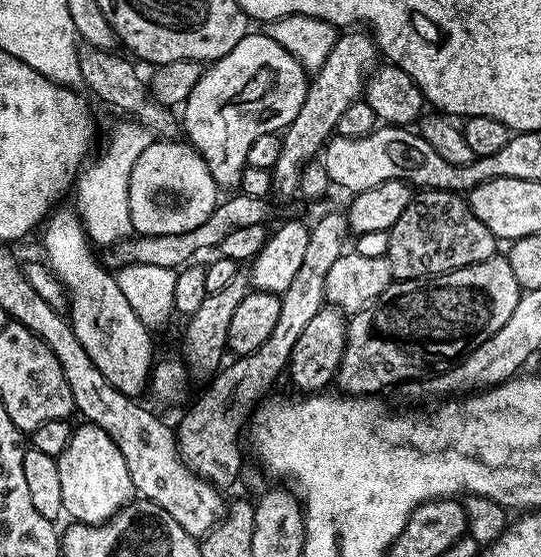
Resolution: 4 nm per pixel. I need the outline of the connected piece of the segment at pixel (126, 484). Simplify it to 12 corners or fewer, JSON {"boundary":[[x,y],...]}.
{"boundary":[[79,425],[58,457],[64,511],[97,526],[135,497],[120,448]]}

